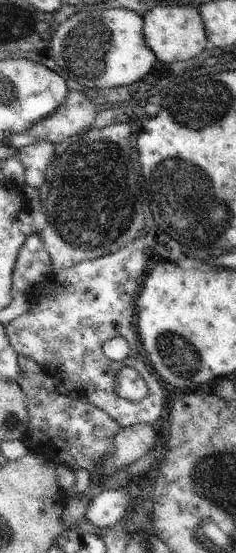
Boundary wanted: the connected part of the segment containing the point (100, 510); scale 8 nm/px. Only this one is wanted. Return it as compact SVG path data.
M126 488L97 492L87 507L85 521L98 529L114 527L126 513L128 495Z

